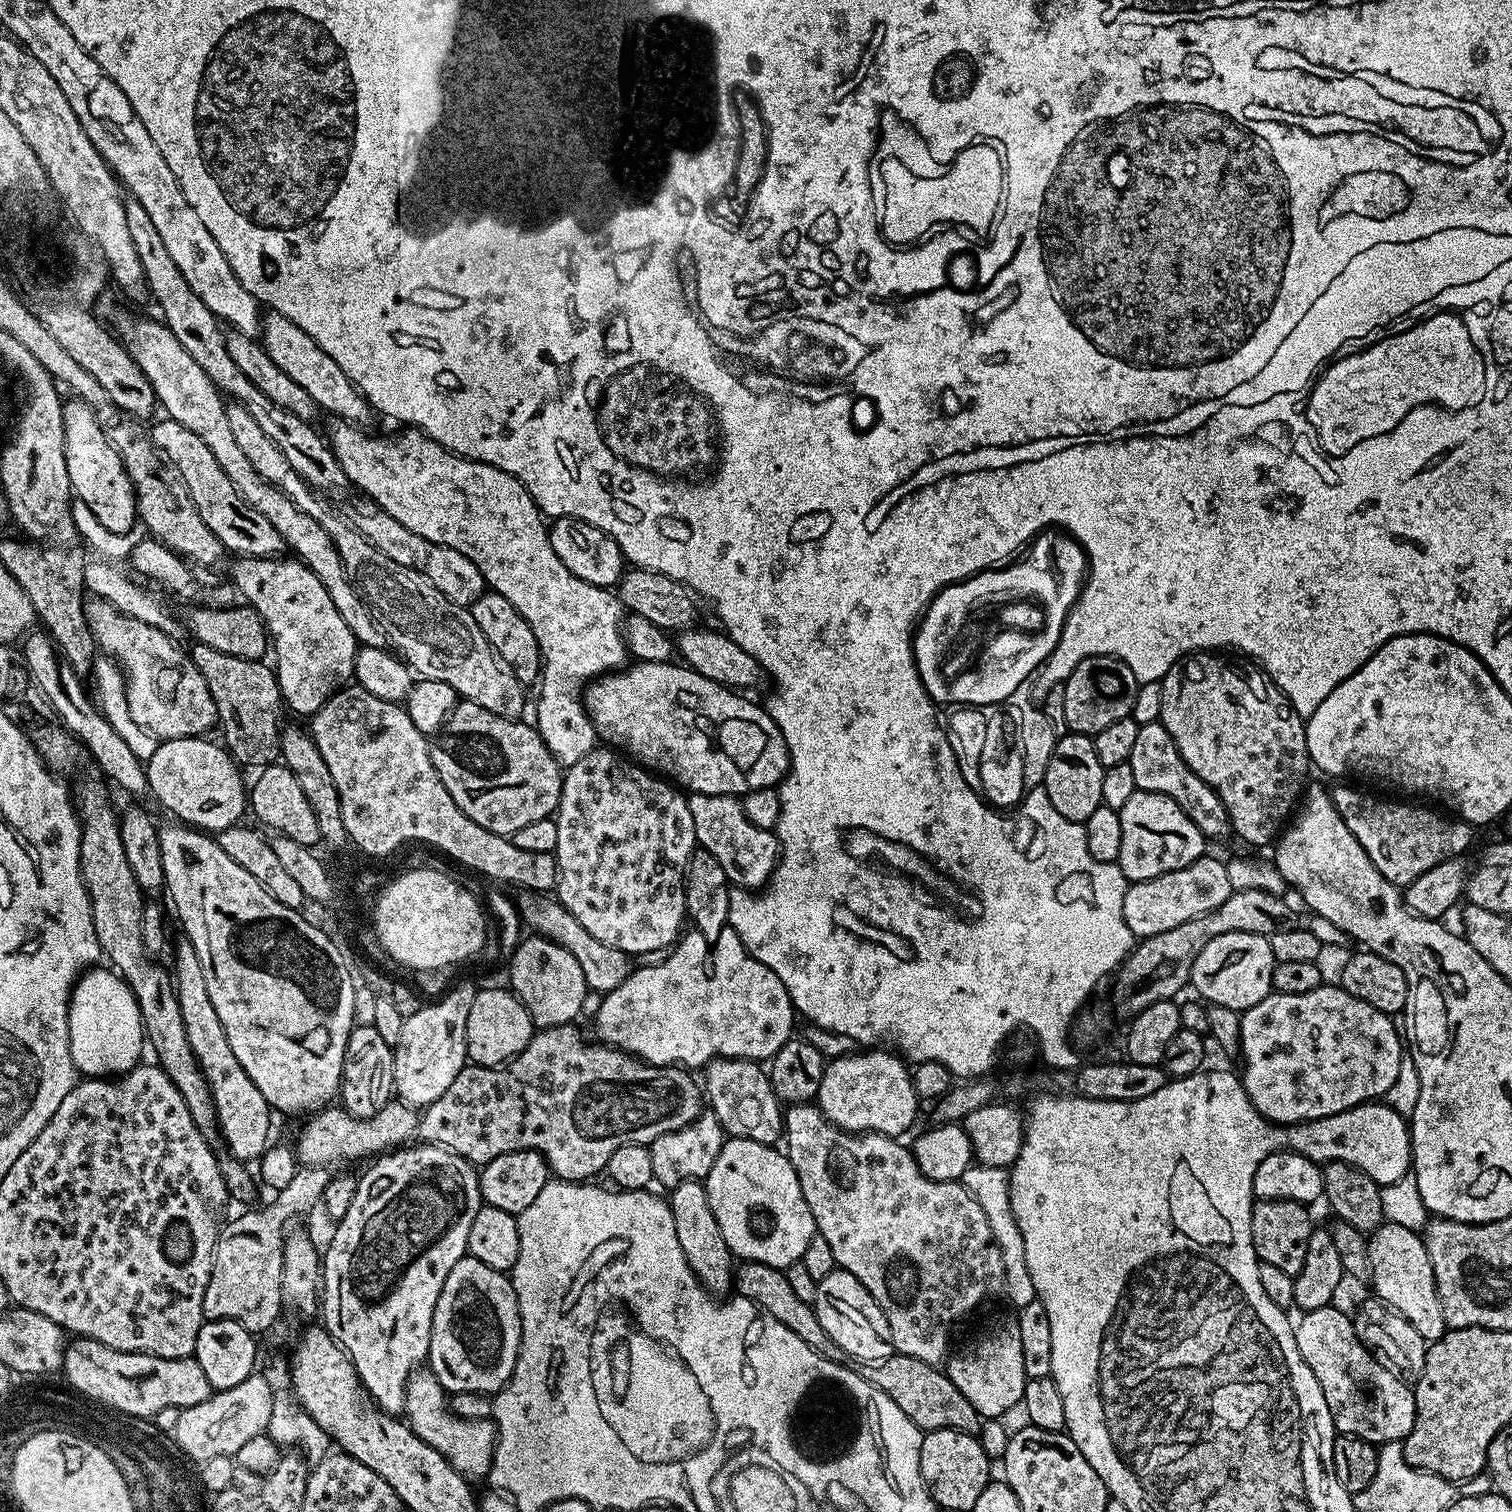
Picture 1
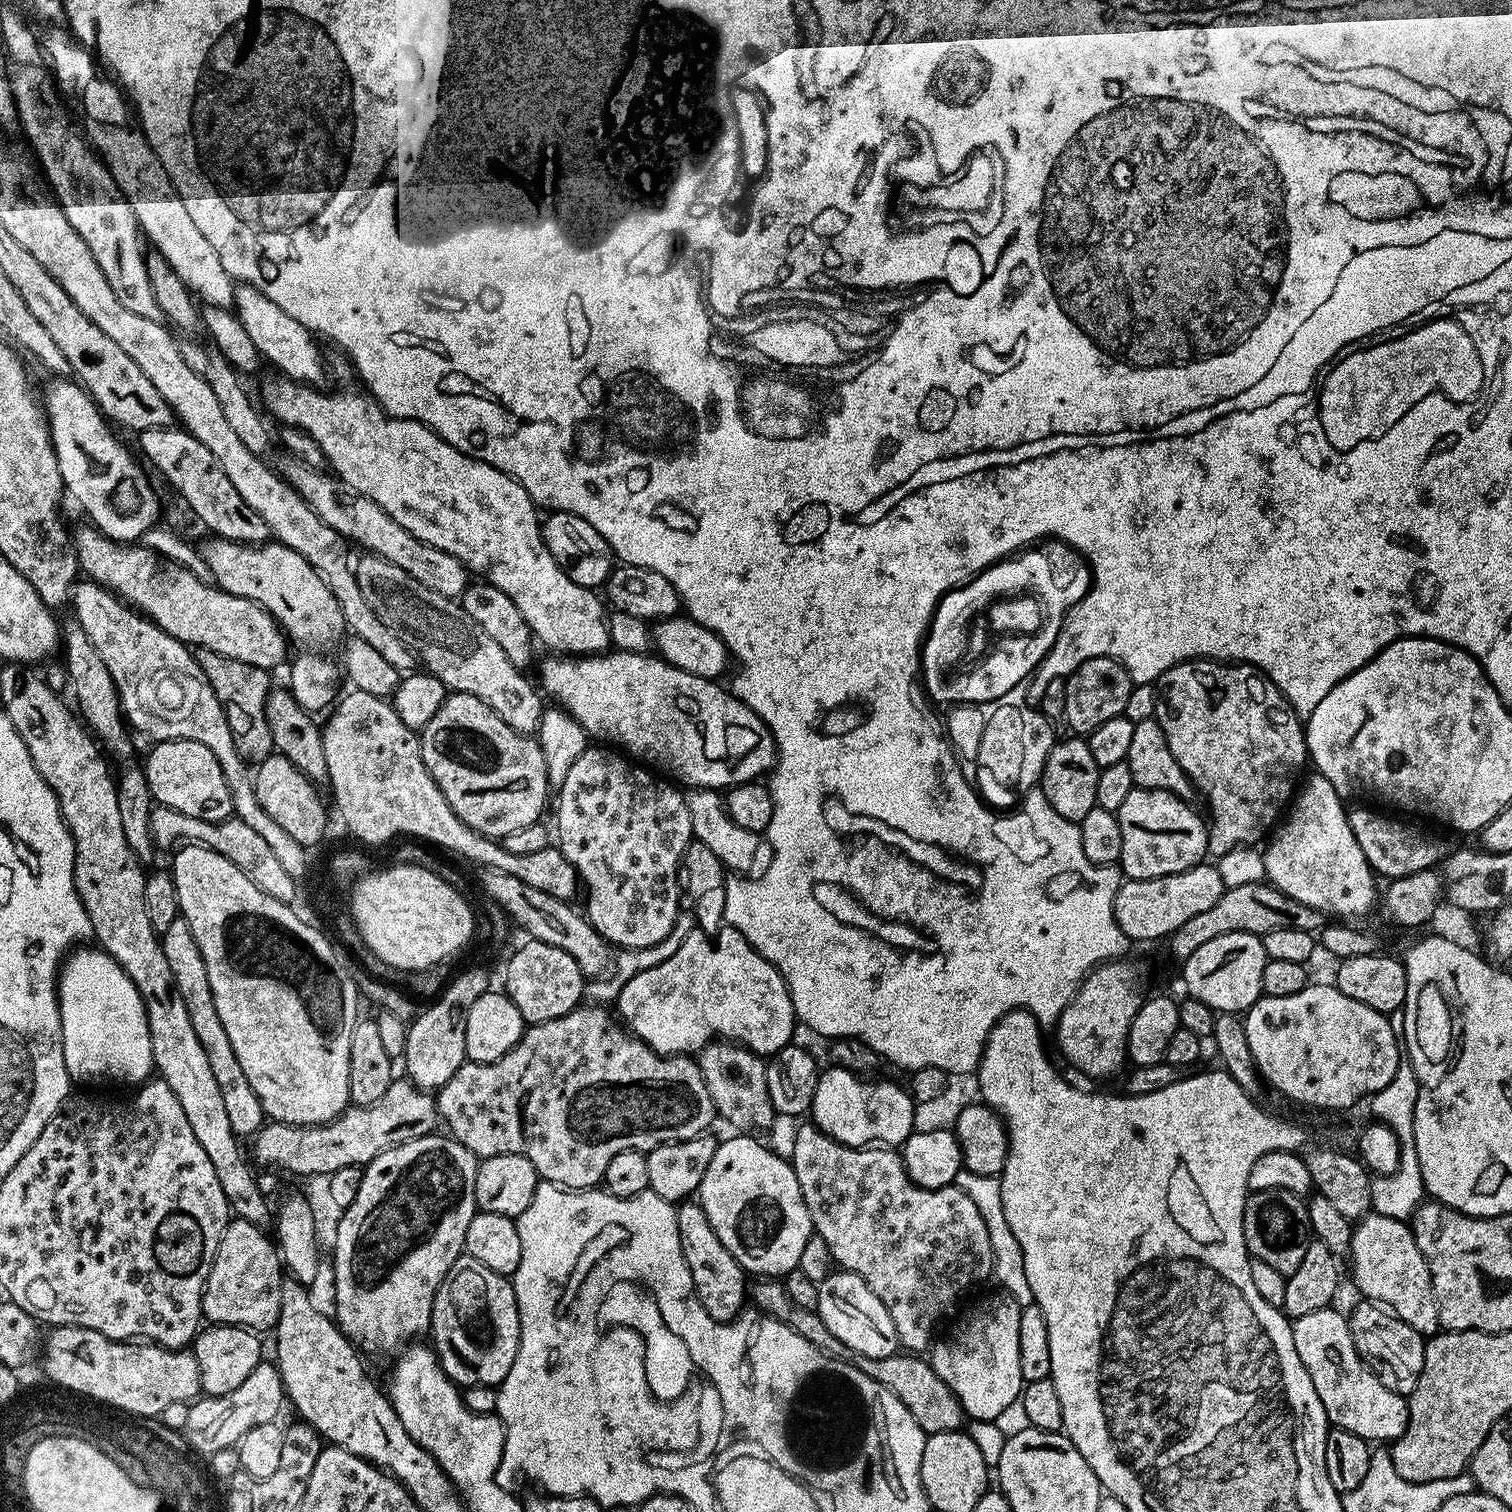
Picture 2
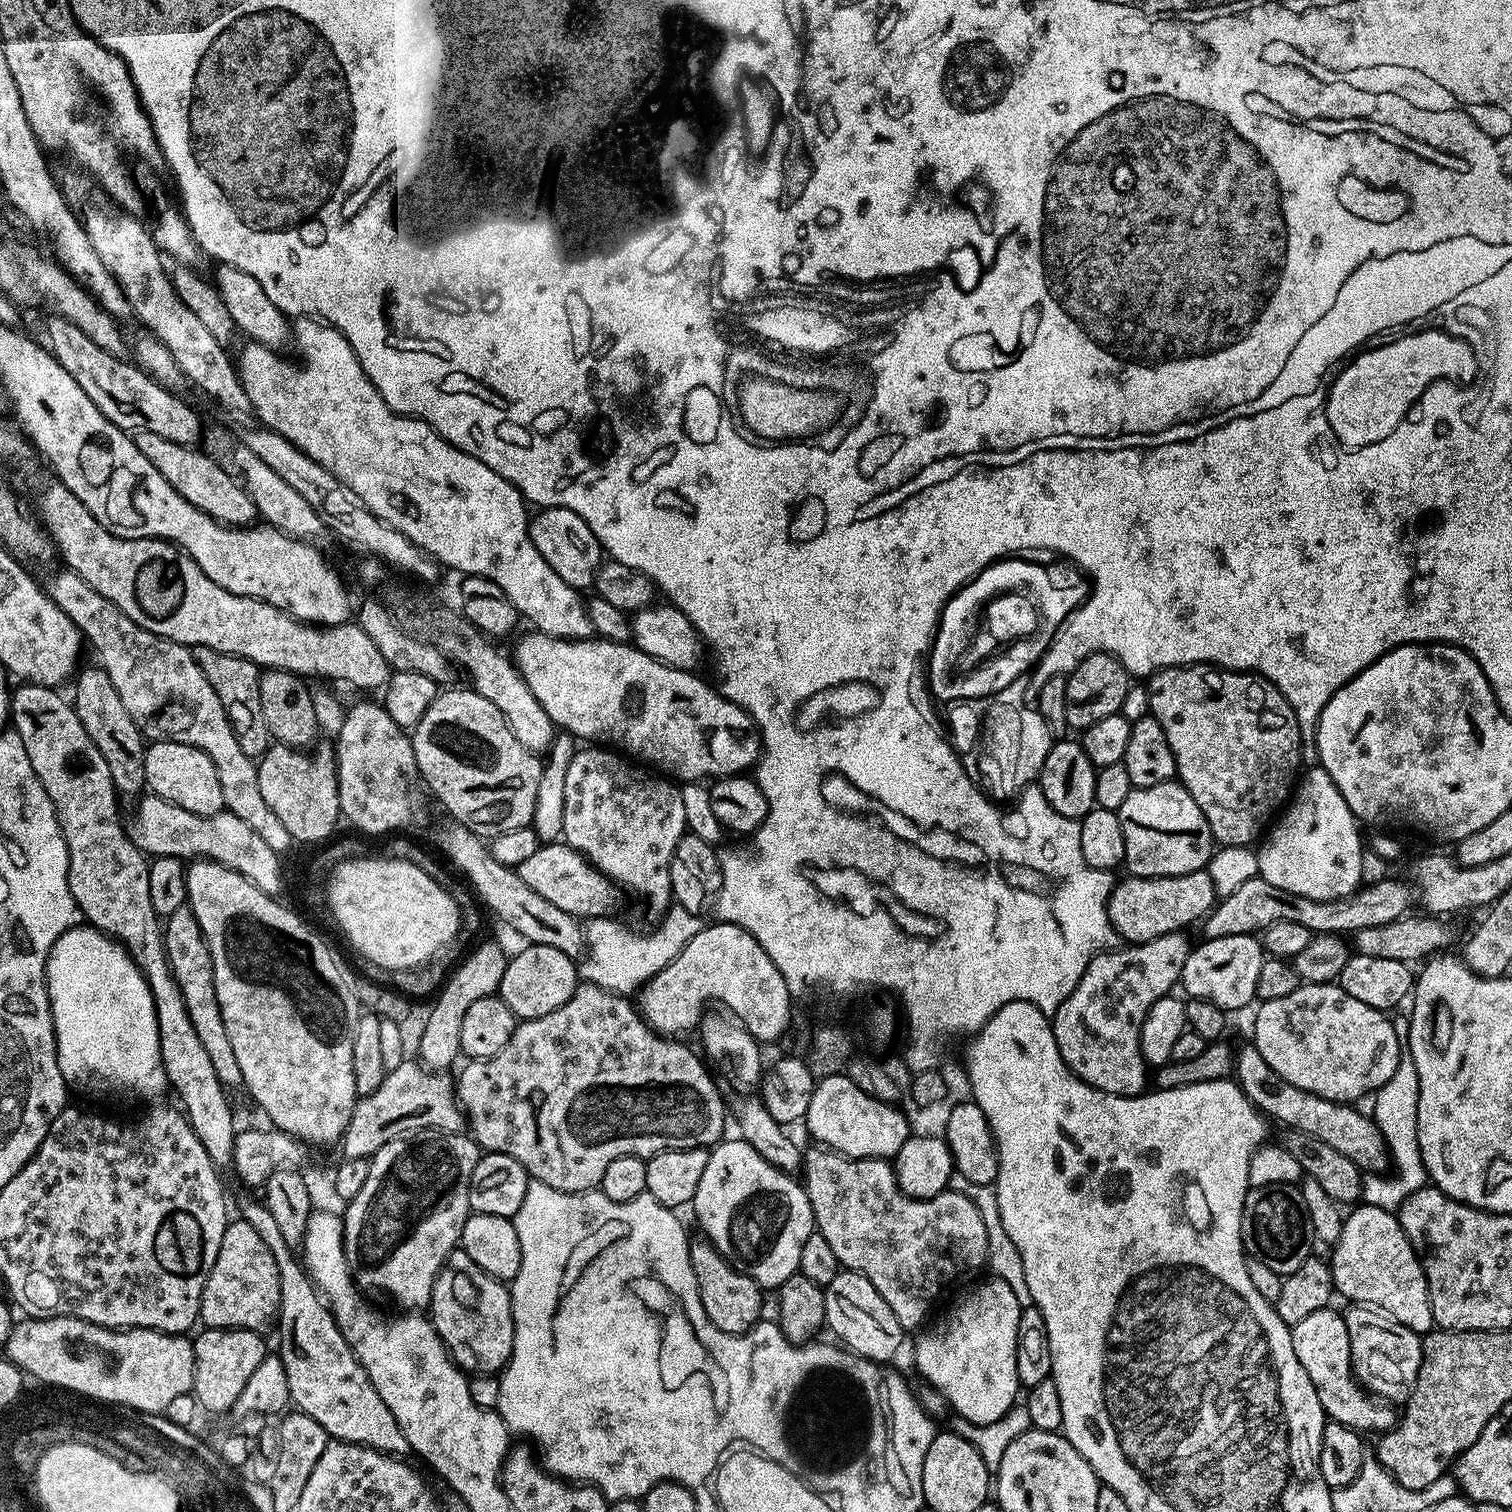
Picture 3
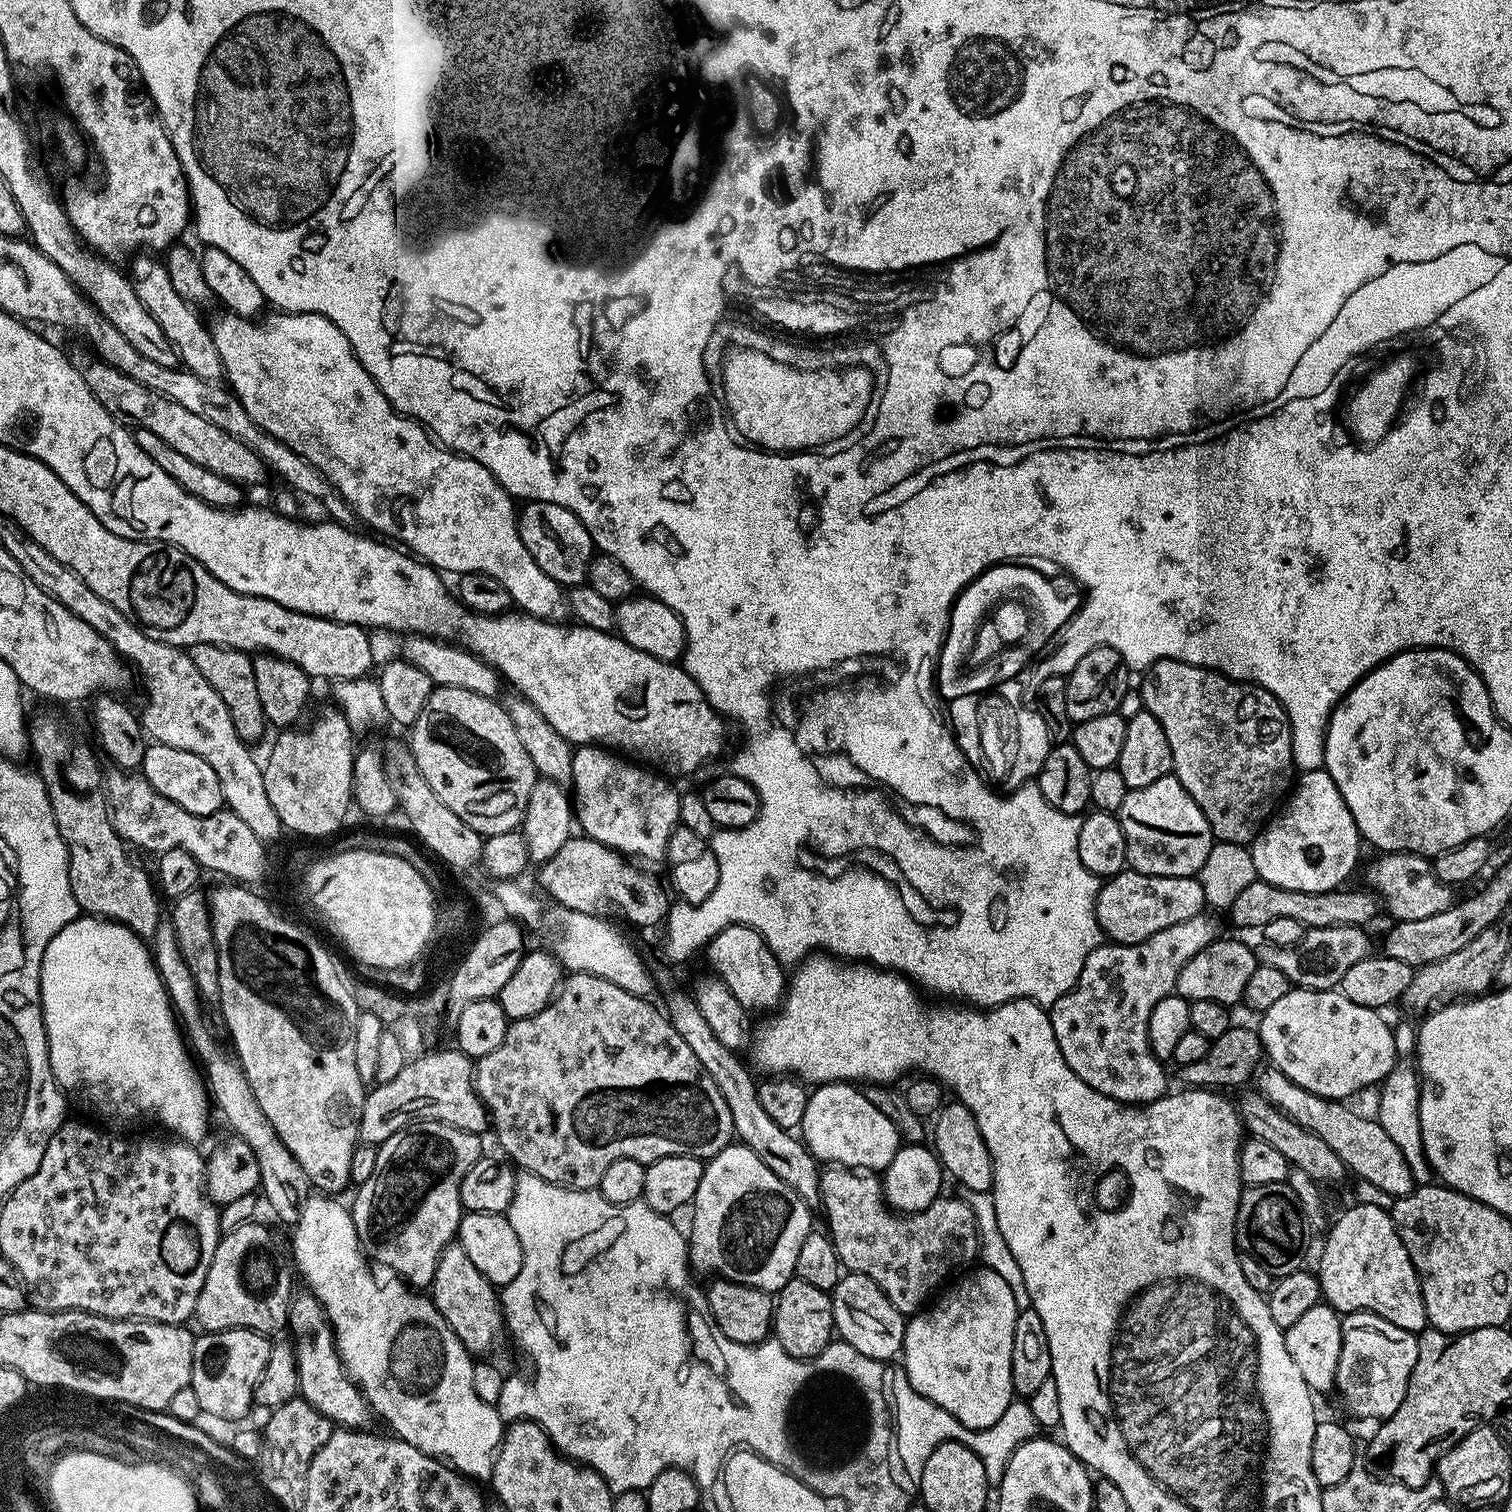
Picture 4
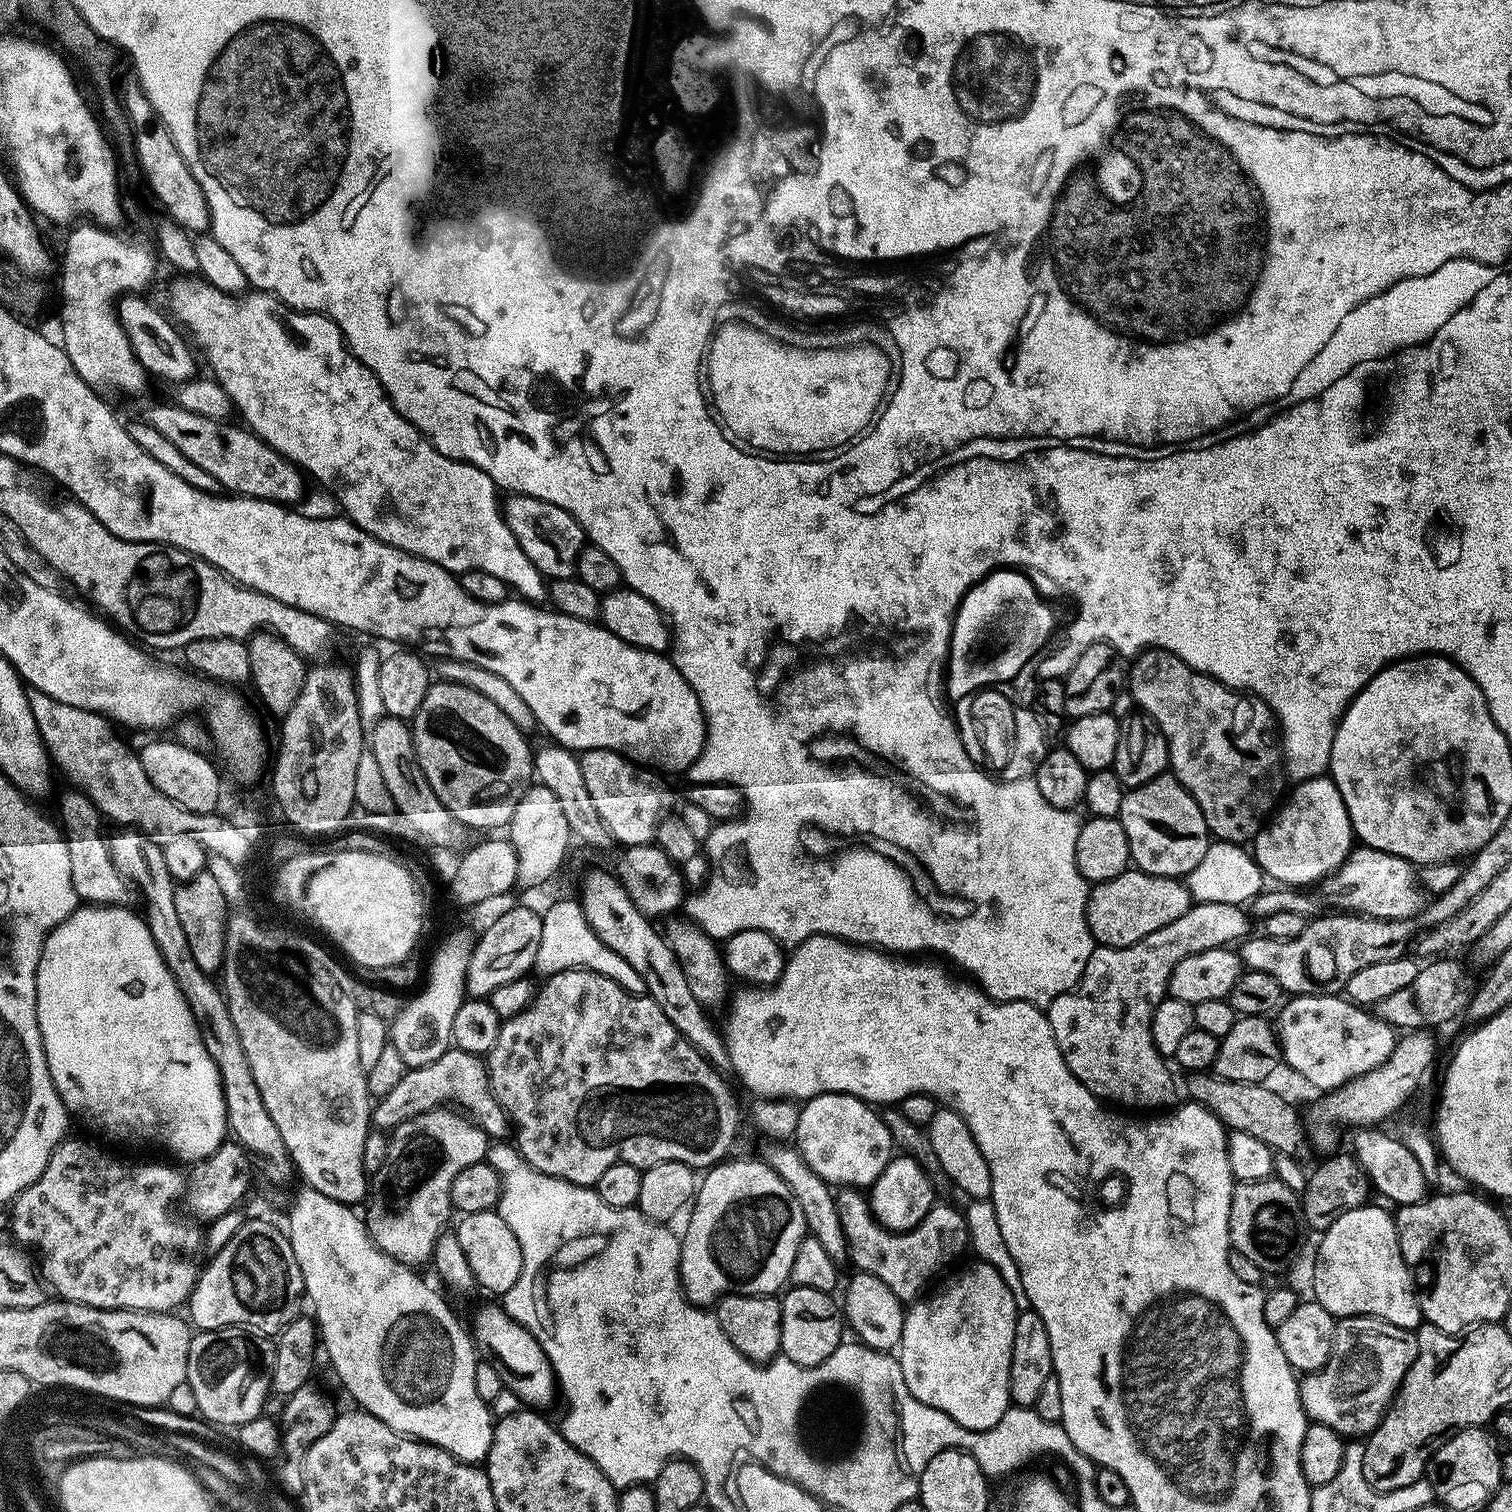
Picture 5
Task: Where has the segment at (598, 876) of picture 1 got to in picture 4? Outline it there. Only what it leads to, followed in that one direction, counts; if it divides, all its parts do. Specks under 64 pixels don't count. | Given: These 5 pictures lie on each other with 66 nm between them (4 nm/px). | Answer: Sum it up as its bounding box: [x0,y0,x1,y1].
[570,746,681,861]

